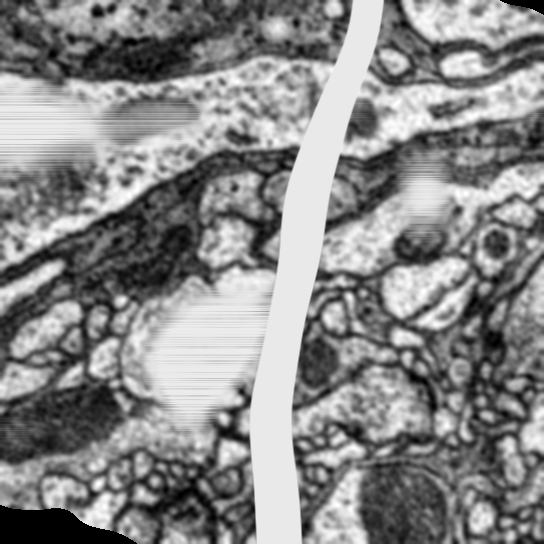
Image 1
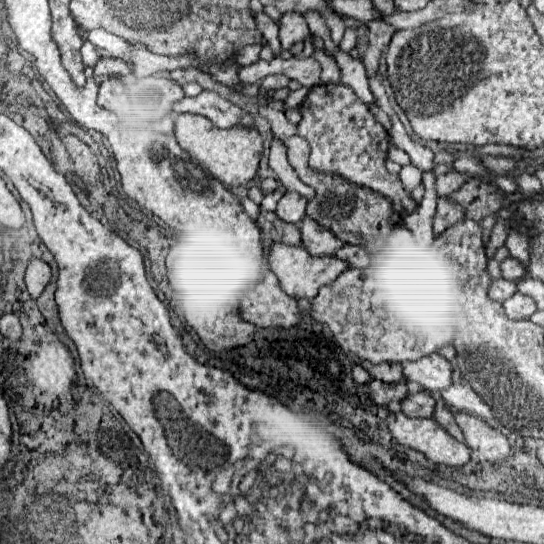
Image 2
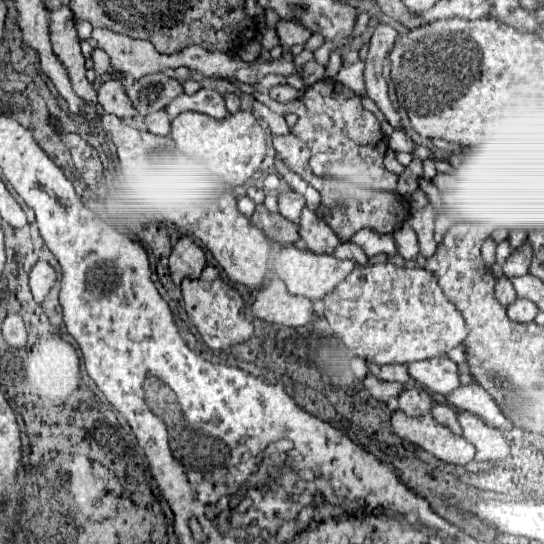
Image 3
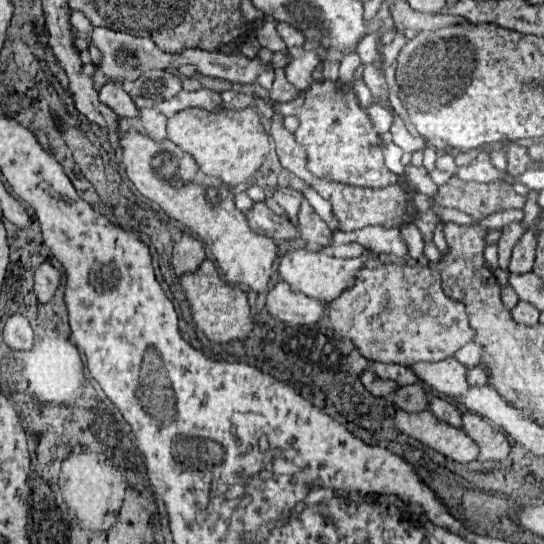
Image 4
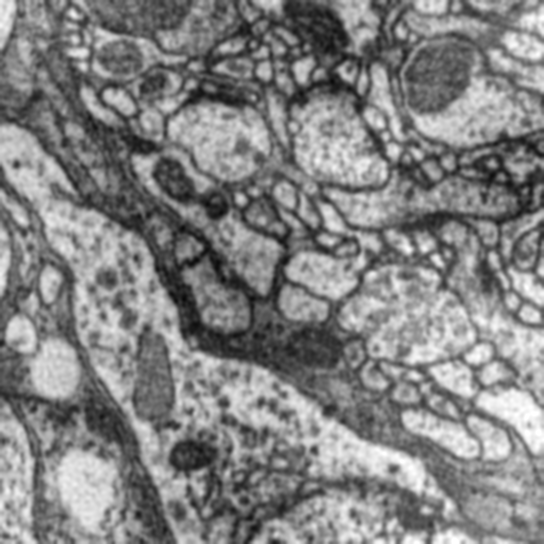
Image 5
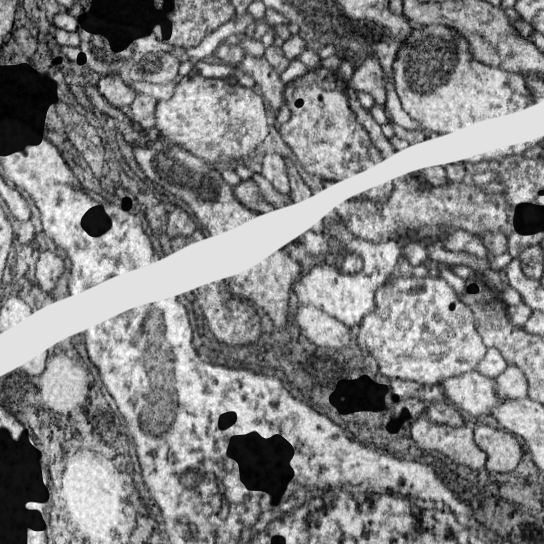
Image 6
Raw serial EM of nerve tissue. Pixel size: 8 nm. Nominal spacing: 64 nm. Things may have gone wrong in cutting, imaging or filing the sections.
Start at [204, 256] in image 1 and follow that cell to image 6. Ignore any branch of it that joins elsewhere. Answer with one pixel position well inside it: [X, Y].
[322, 330]

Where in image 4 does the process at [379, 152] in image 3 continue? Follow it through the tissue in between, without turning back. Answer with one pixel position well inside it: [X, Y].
[341, 142]

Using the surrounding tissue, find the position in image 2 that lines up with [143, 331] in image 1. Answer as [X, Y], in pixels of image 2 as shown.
[378, 343]

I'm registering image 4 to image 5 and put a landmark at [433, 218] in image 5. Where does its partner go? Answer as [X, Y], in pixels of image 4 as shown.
[433, 218]

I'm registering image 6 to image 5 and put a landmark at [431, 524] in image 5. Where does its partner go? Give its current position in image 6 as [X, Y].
[437, 537]

